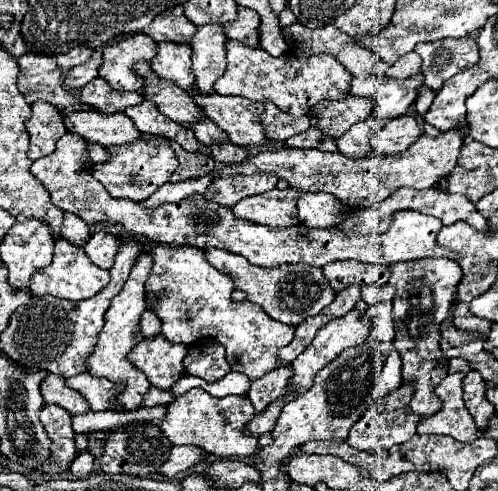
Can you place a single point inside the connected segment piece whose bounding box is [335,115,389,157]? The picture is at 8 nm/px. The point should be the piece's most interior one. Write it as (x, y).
(356, 141)

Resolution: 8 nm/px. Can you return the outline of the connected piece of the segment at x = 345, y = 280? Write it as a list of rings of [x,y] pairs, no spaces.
[[[333,261],[323,267],[331,289],[337,293],[349,285],[367,285],[367,283],[387,283],[389,267],[367,265],[359,261]]]

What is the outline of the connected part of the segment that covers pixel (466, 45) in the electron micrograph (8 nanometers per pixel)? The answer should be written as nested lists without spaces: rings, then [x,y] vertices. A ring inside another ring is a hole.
[[[473,37],[419,43],[415,47],[415,53],[421,57],[425,85],[435,93],[449,77],[479,63],[479,47]]]

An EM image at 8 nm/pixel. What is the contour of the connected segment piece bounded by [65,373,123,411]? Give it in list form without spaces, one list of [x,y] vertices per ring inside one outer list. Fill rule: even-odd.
[[[91,373],[73,375],[73,377],[65,379],[65,383],[67,383],[69,389],[79,391],[89,401],[93,411],[105,411],[105,409],[121,411],[119,407],[113,407],[109,401],[119,393],[119,387],[123,387],[123,385],[115,385],[115,383],[107,381],[107,379],[93,377]]]

